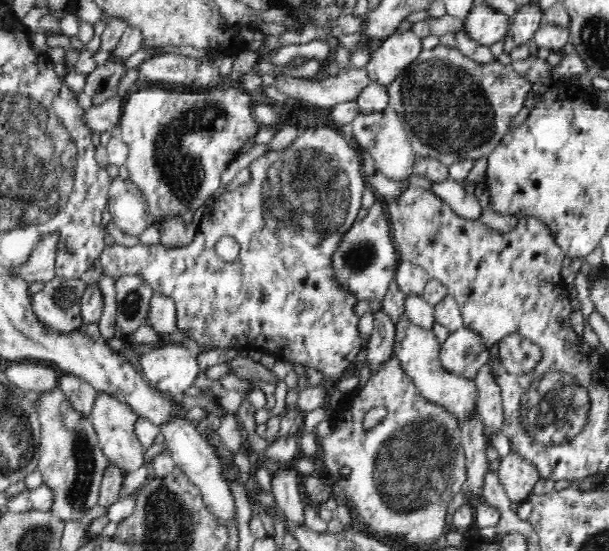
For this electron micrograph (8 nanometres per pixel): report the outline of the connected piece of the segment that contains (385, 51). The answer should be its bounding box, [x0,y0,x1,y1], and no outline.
[366,31,423,88]

